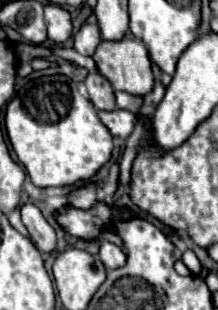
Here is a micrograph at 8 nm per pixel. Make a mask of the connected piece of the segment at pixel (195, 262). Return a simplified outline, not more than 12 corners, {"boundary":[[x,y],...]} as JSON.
{"boundary":[[186,250],[181,260],[191,274],[200,274],[202,265],[193,251]]}

